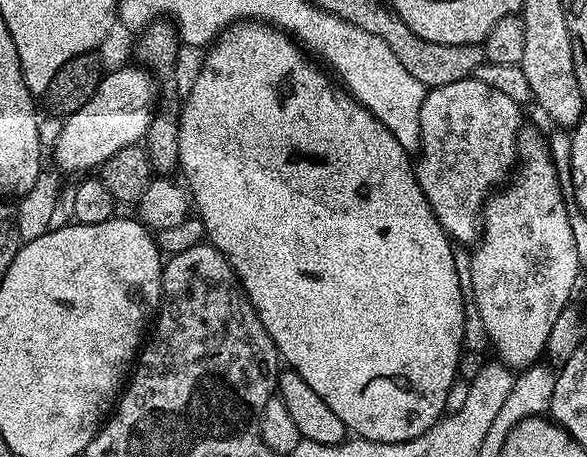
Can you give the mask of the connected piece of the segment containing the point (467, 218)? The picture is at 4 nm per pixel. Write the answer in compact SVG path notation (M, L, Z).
M472 79L428 88L427 98L421 107L421 147L417 154L419 162L416 160L413 168L421 191L427 196L435 217L452 242L474 242L478 238L481 232L479 192L483 189L483 181L504 180L503 164L510 153L512 156L513 142L521 128L519 113L520 106L509 99L508 95Z

